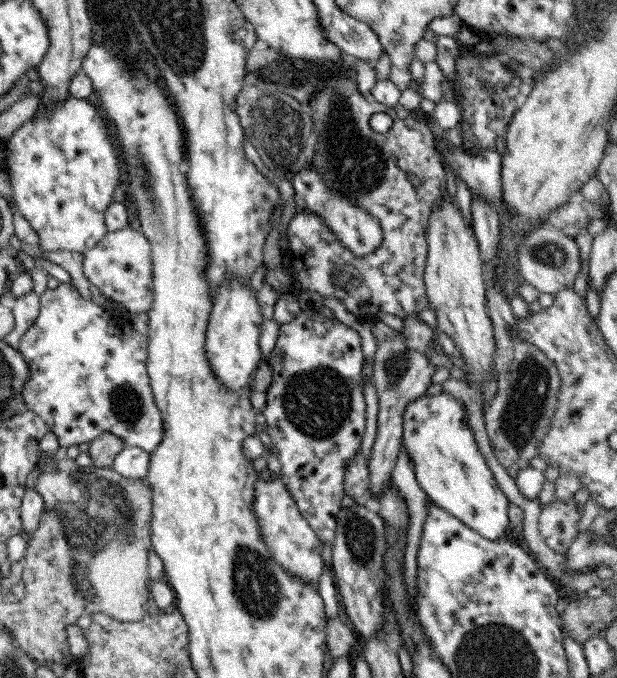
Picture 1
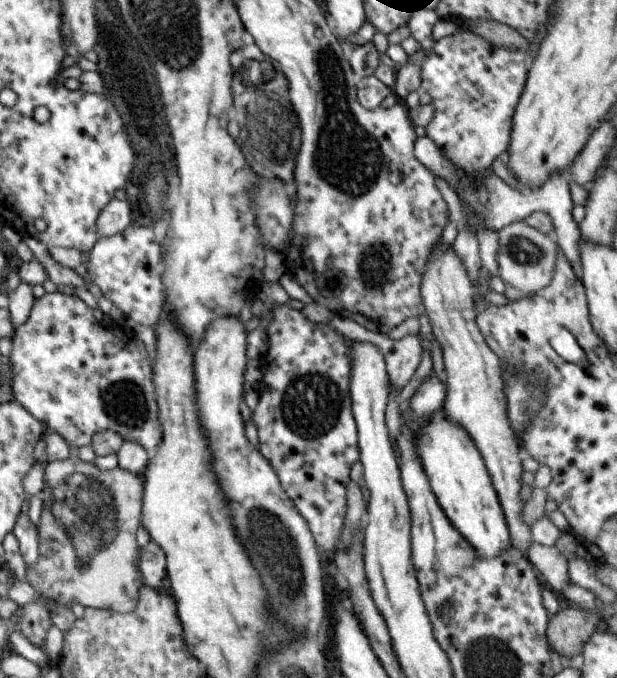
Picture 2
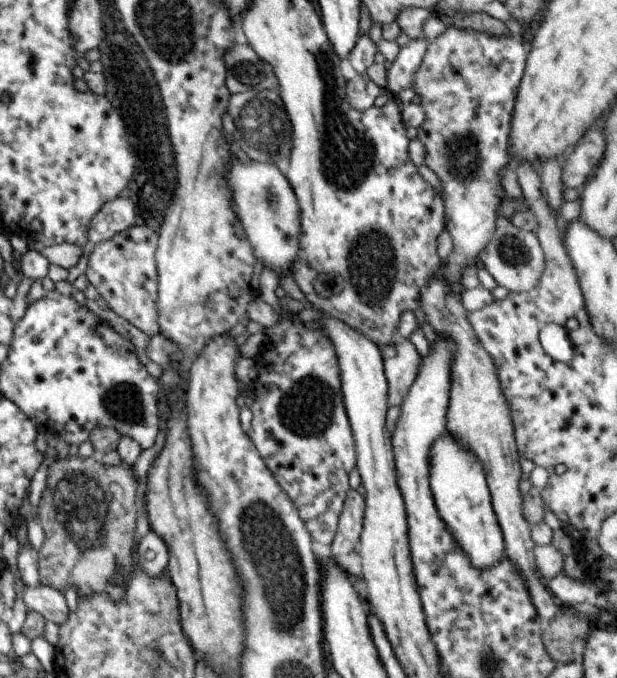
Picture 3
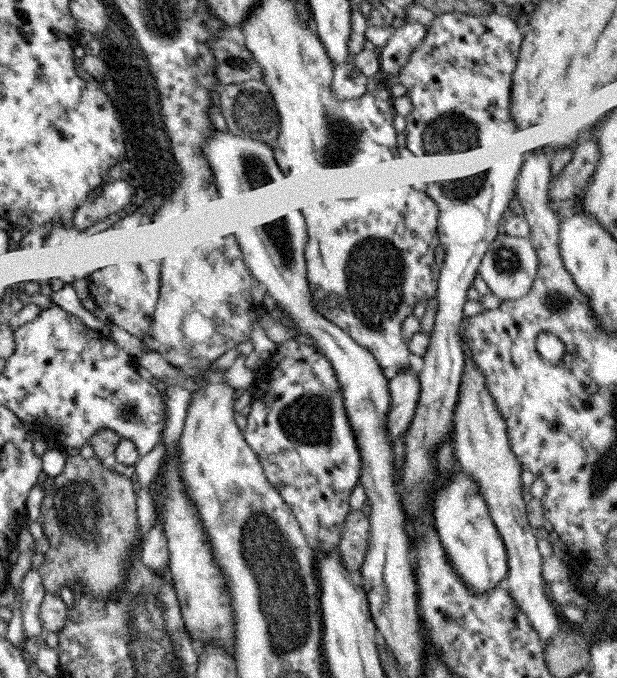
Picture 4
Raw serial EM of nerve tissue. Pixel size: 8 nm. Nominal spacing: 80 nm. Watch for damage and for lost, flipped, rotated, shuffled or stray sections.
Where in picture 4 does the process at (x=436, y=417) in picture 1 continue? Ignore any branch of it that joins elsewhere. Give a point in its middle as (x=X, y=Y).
(x=474, y=548)

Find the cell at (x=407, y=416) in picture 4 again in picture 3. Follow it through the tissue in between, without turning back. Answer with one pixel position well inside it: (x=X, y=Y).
(x=401, y=361)

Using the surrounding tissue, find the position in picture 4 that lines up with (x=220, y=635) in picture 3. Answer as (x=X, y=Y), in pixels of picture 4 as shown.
(x=223, y=644)

